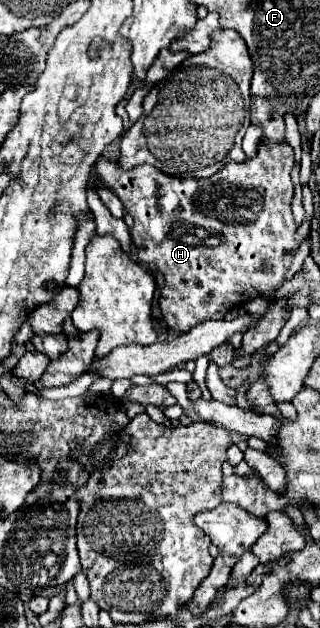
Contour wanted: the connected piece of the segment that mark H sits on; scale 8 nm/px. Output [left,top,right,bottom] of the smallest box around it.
[94,137,298,333]

